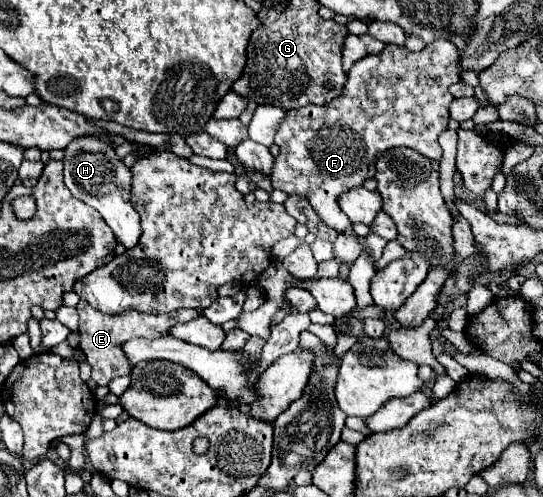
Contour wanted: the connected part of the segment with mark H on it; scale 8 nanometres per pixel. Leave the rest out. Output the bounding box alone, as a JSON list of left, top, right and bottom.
[64,138,140,250]

